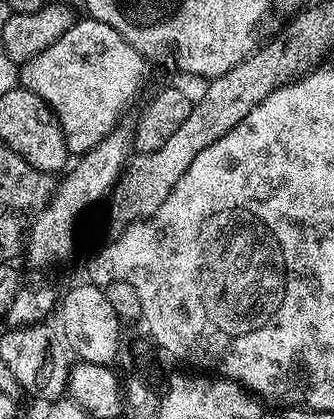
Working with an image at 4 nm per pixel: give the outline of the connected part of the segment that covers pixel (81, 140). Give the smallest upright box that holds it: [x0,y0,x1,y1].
[18,19,149,155]

